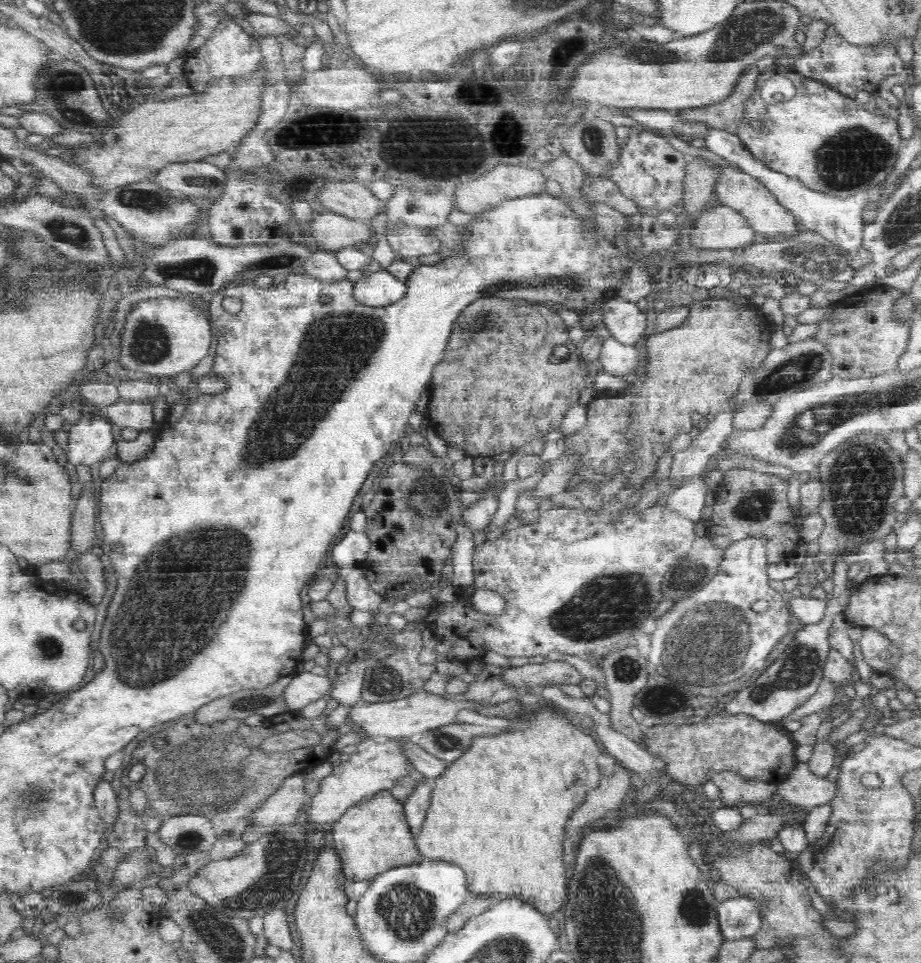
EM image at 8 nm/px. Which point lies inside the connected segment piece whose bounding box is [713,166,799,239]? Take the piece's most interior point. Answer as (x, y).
(736, 189)

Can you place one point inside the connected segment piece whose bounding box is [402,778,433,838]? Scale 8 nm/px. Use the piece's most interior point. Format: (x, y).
(416, 806)

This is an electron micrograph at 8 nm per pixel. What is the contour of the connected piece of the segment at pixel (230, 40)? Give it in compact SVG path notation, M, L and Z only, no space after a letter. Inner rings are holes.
M222 19L216 30L210 34L206 42L192 53L185 56L183 73L192 90L206 90L208 82L224 76L250 76L258 70L262 55L257 41L246 33L240 24Z

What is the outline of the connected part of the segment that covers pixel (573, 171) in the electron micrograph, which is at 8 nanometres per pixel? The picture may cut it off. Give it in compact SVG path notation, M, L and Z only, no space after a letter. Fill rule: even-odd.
M566 151L549 164L546 169L548 178L556 180L563 190L563 196L568 201L576 200L582 196L581 184L583 183L584 172L581 166L574 162Z

